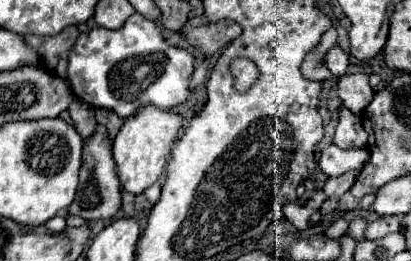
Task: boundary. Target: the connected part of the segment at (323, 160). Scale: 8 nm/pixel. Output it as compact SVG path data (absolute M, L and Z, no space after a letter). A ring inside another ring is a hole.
M331 143L321 151L319 167L325 175L339 177L341 173L347 173L349 169L361 169L367 159L369 159L367 145L359 149L341 149L335 143Z

